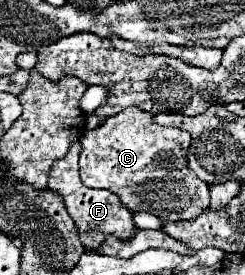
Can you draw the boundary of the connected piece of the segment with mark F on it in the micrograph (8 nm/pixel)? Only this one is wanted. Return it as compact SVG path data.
M80 141L70 145L70 151L66 153L64 159L56 161L54 167L50 169L48 175L48 187L52 191L56 191L58 195L64 197L66 201L66 209L68 215L74 219L78 231L80 231L80 239L84 243L84 247L88 251L96 251L100 247L100 243L108 237L108 235L116 235L118 239L128 239L134 235L136 227L132 223L132 211L128 211L126 207L120 205L118 197L114 197L110 191L106 189L88 189L78 175L78 155L82 151Z

